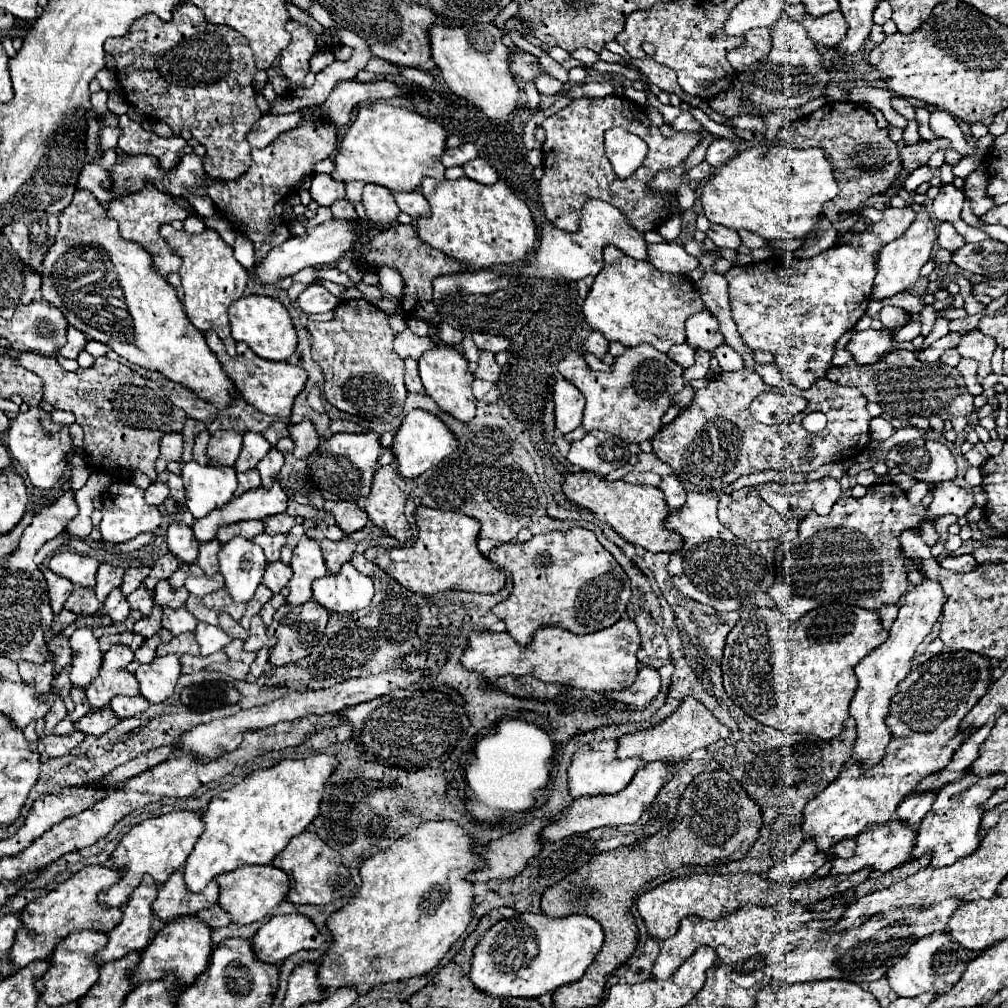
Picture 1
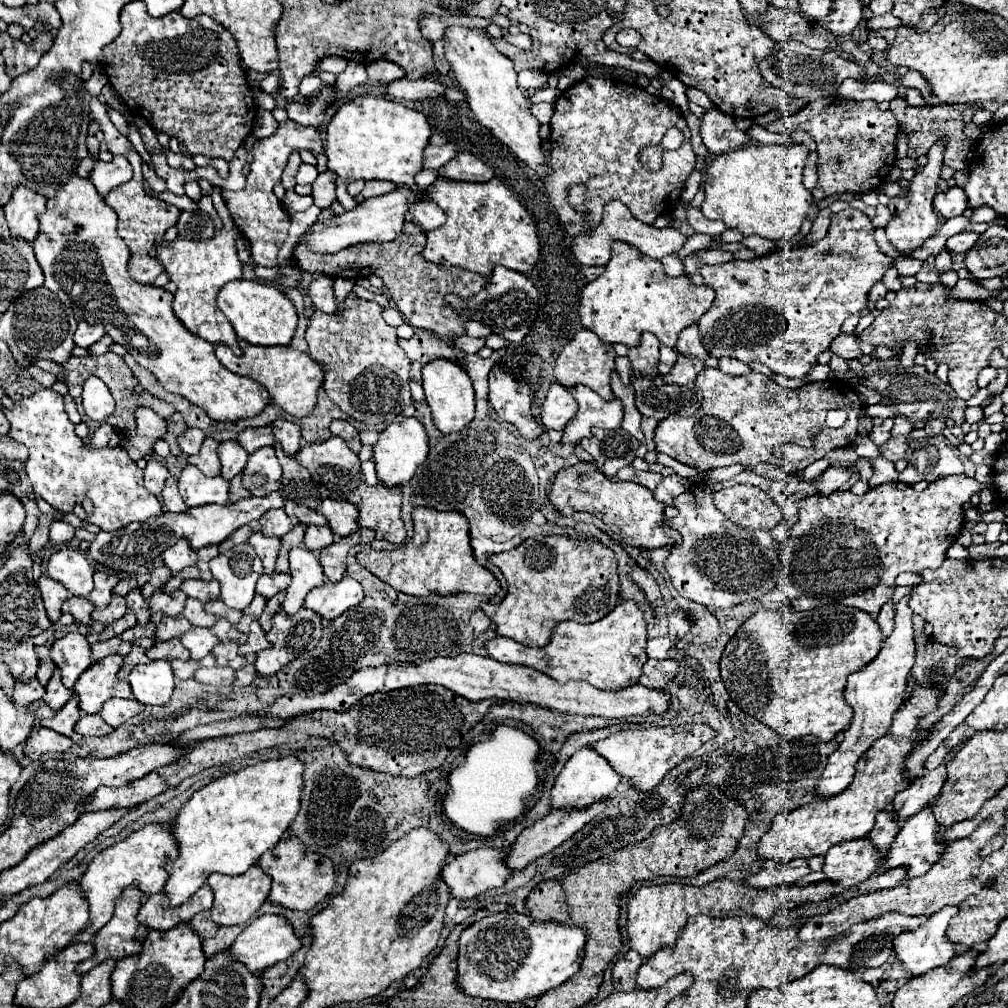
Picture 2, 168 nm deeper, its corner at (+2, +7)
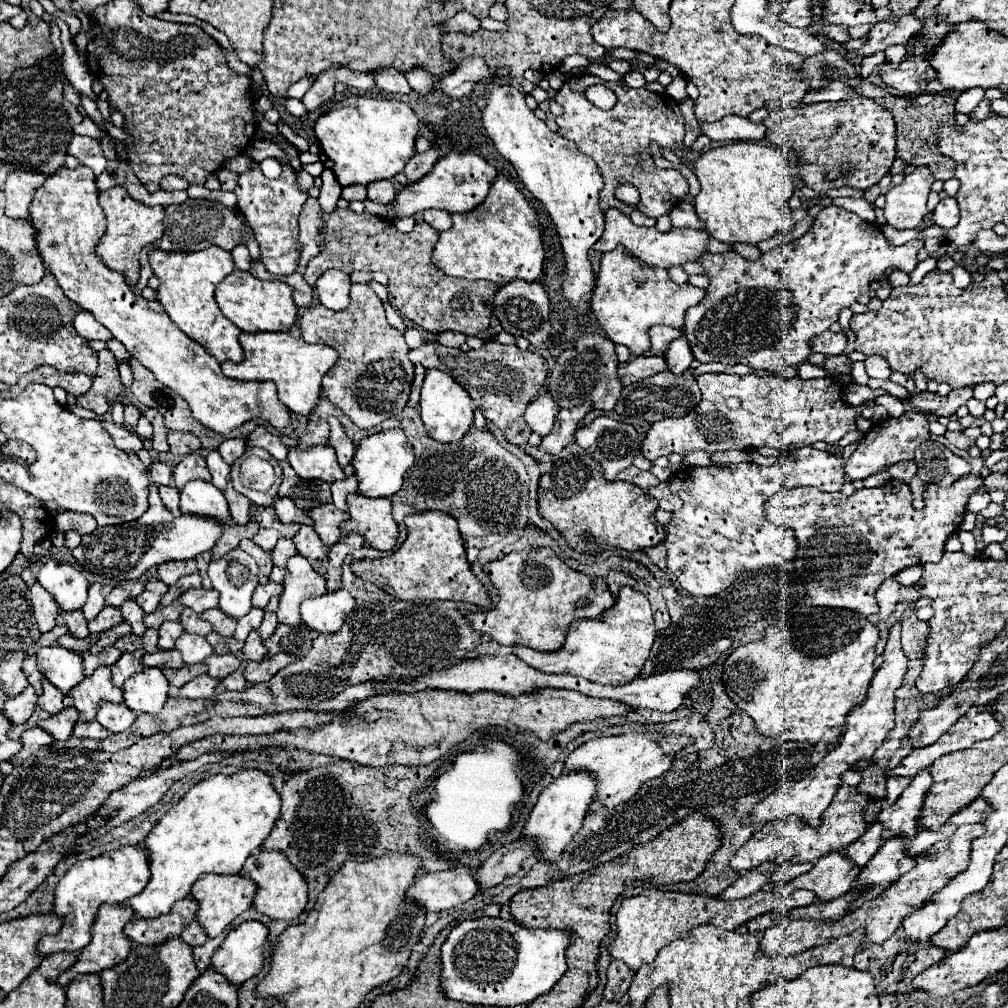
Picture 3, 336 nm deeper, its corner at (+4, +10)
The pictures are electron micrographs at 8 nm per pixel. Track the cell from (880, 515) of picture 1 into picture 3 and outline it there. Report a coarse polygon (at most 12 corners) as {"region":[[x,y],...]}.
{"region":[[890,480],[766,500],[796,530],[814,606],[878,614],[874,592],[942,558],[982,484]]}

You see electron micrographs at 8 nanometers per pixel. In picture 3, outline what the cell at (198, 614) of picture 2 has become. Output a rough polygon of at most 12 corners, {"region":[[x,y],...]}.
{"region":[[184,608],[180,624],[184,632],[206,636],[212,632],[210,624]]}

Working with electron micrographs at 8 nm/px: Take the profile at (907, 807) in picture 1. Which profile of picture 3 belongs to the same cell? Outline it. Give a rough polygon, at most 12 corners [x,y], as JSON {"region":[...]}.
{"region":[[876,822],[844,854],[858,866],[882,846],[882,826]]}

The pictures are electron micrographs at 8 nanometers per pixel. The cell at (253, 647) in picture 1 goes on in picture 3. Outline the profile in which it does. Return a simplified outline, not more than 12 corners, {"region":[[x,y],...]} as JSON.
{"region":[[252,630],[236,656],[262,662],[268,654],[260,634]]}

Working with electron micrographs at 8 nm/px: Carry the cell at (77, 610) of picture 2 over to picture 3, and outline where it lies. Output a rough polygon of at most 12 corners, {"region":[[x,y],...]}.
{"region":[[60,612],[58,624],[66,624],[76,638],[86,638],[88,626],[82,612]]}

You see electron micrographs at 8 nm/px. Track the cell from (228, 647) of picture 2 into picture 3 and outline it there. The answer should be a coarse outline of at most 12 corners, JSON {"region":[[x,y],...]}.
{"region":[[212,654],[204,664],[212,678],[222,680],[240,662],[234,654]]}

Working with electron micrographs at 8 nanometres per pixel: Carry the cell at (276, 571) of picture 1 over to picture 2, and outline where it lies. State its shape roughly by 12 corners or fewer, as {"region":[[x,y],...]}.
{"region":[[288,573],[260,575],[256,593],[266,599],[288,589]]}

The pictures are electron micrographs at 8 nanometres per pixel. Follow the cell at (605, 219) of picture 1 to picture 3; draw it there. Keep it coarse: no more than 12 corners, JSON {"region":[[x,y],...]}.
{"region":[[618,208],[606,212],[596,246],[622,244],[648,266],[672,268],[700,260],[706,230],[662,234],[640,228]]}

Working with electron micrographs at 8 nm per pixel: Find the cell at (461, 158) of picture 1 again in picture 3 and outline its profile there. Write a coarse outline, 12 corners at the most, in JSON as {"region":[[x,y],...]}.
{"region":[[436,150],[412,156],[404,166],[408,184],[418,182],[438,160]]}

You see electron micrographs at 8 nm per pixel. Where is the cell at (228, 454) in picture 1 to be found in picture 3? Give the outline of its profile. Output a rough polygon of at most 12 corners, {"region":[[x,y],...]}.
{"region":[[188,454],[174,468],[178,492],[190,480],[210,482],[200,454]]}

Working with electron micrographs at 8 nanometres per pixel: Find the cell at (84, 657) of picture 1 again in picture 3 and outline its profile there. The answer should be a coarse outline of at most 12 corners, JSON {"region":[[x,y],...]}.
{"region":[[54,644],[36,658],[62,692],[84,680],[82,656]]}

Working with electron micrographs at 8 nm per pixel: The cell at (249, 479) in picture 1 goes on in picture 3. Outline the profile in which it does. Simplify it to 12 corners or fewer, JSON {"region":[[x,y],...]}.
{"region":[[228,482],[224,496],[236,524],[250,522],[250,500]]}

